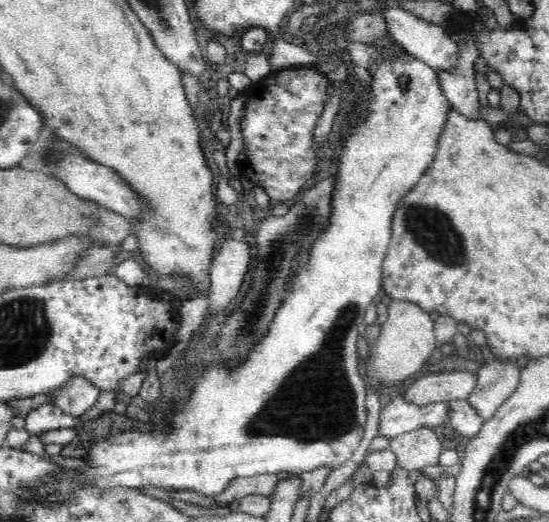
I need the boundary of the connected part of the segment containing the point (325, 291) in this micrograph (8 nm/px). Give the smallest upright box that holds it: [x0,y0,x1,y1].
[22,30,453,505]

